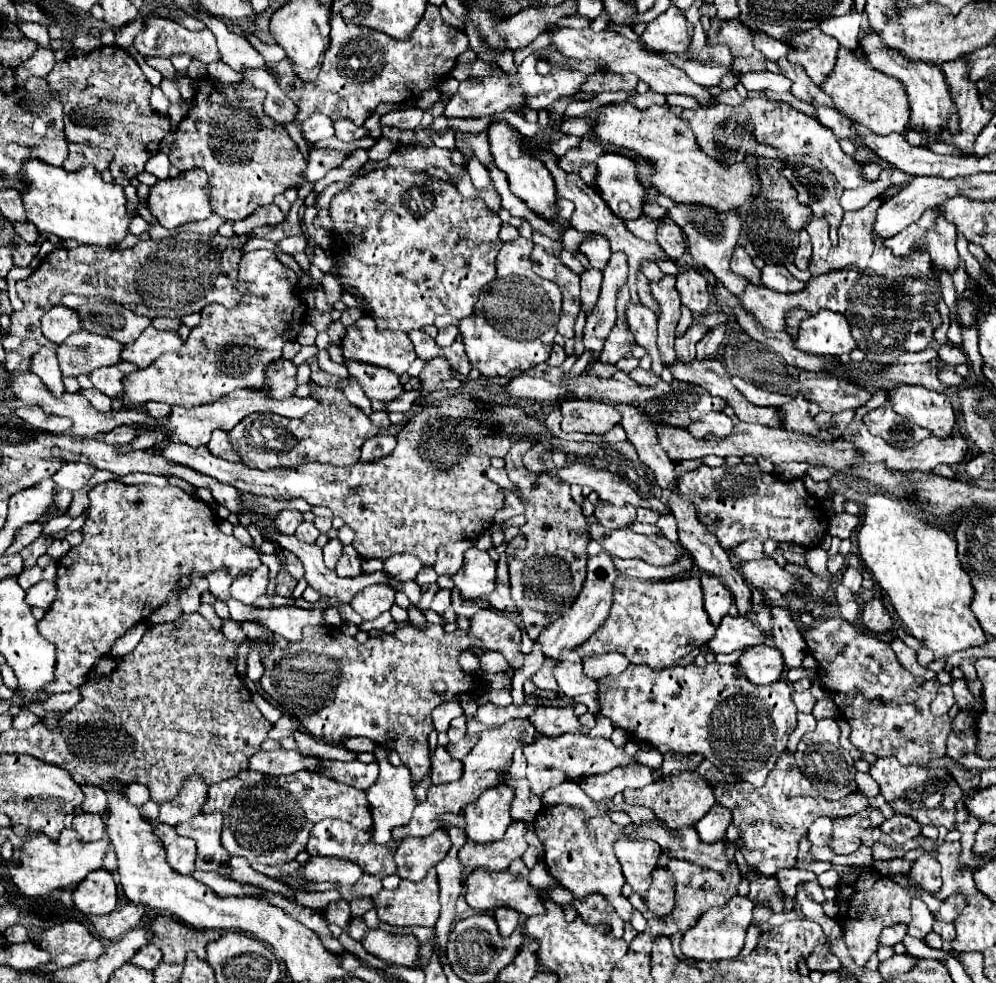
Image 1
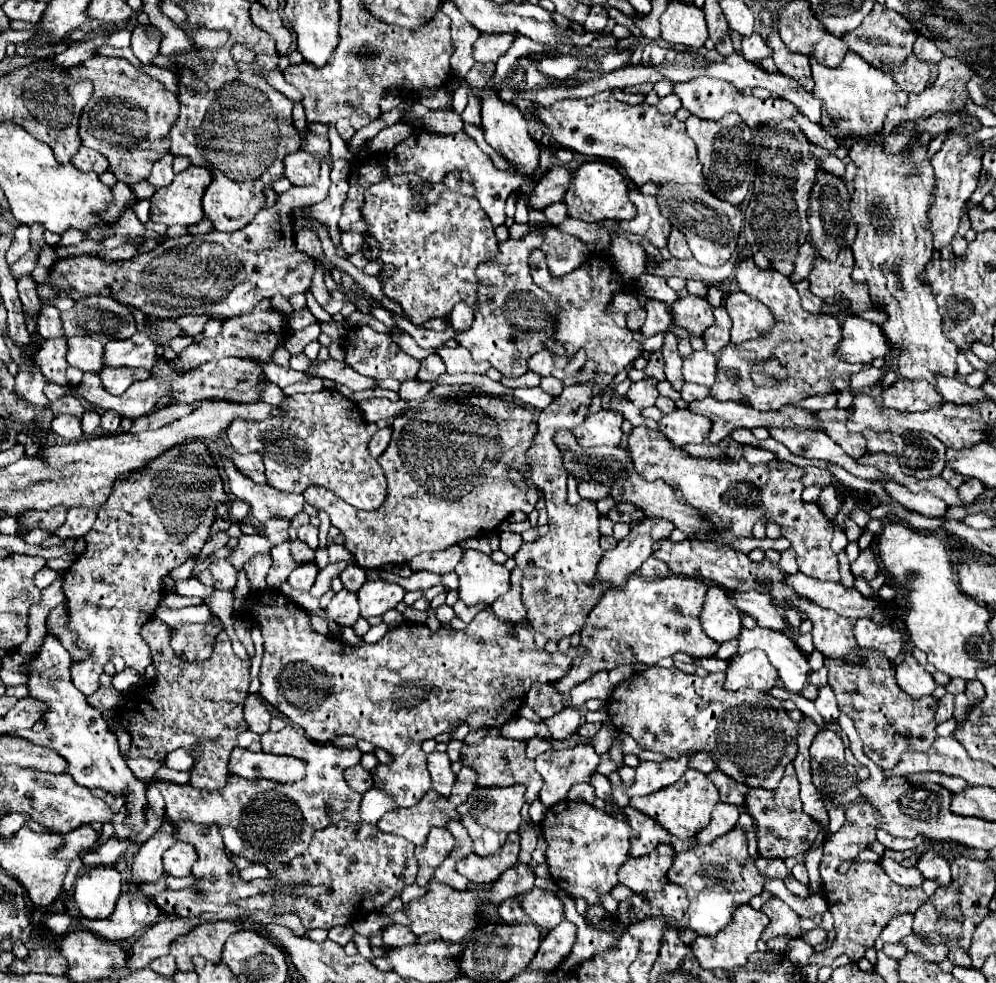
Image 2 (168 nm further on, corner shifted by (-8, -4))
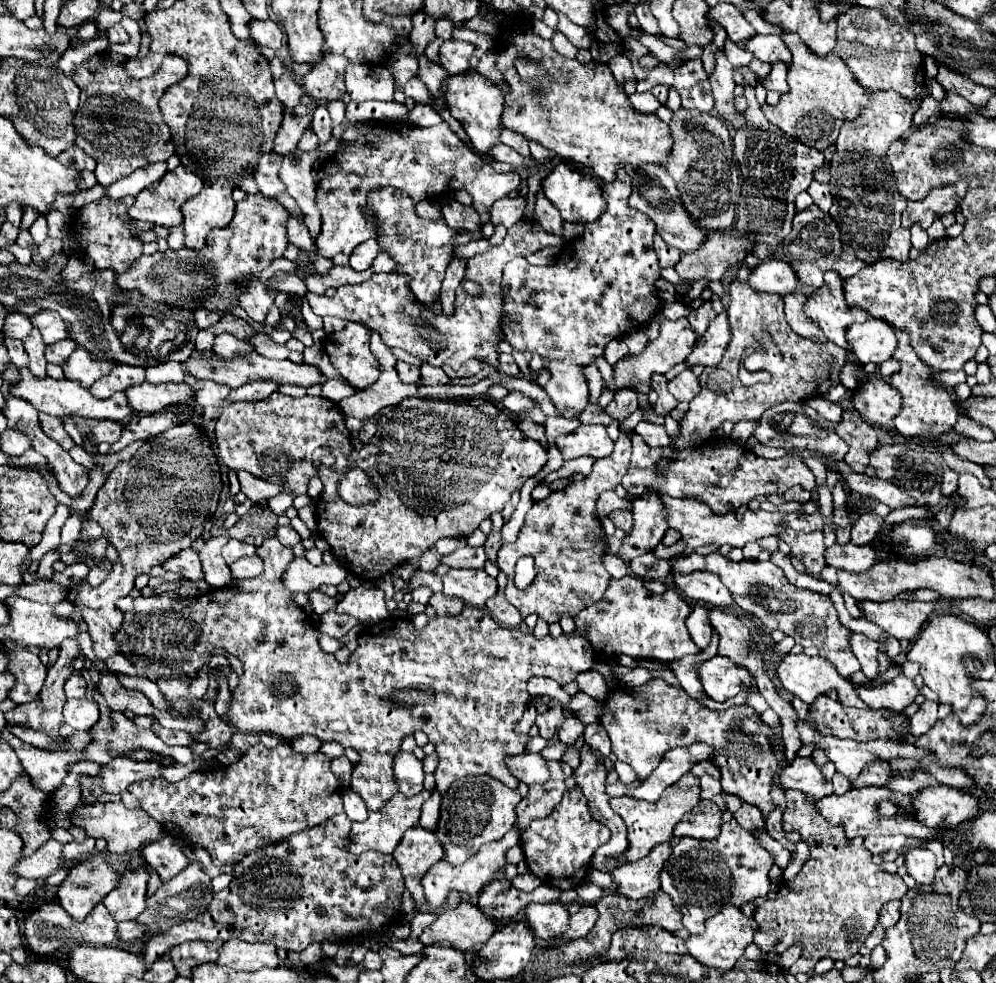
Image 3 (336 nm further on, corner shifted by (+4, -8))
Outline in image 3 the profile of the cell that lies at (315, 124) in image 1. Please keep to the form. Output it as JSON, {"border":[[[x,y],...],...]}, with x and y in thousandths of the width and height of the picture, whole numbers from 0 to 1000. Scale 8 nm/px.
{"border":[[[309,130],[307,134],[305,134],[305,138],[301,140],[301,144],[299,144],[299,151],[301,153],[315,153],[319,149],[319,138]]]}

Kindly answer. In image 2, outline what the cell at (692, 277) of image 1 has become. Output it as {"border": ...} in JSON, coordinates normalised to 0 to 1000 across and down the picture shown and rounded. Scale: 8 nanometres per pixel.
{"border":[[[697,301],[683,303],[675,309],[675,330],[691,336],[697,342],[705,342],[705,338],[715,332],[715,313],[713,309],[699,309]]]}

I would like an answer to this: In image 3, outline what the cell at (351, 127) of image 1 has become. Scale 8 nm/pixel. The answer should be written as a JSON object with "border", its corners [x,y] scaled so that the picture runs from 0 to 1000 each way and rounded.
{"border":[[[321,106],[321,108],[317,110],[311,130],[317,134],[321,146],[327,146],[329,142],[333,142],[333,126],[331,126],[331,116],[329,116],[327,106]]]}

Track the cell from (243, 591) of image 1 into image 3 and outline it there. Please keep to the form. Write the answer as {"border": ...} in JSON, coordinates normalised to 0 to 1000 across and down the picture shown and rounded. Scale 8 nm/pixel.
{"border":[[[233,549],[223,557],[223,566],[227,570],[227,574],[235,574],[237,570],[241,568],[247,568],[247,566],[257,566],[257,555],[253,553],[245,553],[245,551],[239,551],[239,549]]]}

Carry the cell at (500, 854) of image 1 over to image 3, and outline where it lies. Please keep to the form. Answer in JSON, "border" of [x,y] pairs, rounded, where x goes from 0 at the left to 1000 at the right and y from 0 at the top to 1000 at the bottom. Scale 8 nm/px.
{"border":[[[512,844],[504,855],[498,855],[498,857],[492,857],[490,861],[484,861],[480,869],[476,869],[474,873],[470,873],[470,877],[466,877],[466,879],[462,879],[462,881],[454,881],[454,879],[450,879],[448,875],[438,877],[438,879],[426,889],[426,893],[424,893],[428,918],[432,920],[432,924],[440,926],[440,924],[446,920],[446,916],[448,916],[448,911],[450,911],[452,905],[460,905],[460,907],[466,907],[466,909],[470,909],[470,911],[484,907],[484,903],[490,901],[490,897],[494,897],[494,895],[500,891],[500,887],[508,881],[508,867],[510,867],[514,861],[518,861],[520,855],[522,855],[522,852],[520,852],[518,844]]]}

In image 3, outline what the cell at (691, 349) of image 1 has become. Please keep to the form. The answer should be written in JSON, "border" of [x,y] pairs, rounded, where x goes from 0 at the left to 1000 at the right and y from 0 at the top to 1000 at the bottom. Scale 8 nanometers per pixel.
{"border":[[[689,374],[685,380],[681,380],[677,387],[671,389],[671,397],[677,401],[677,405],[683,407],[695,407],[699,401],[703,401],[703,389],[701,383]]]}

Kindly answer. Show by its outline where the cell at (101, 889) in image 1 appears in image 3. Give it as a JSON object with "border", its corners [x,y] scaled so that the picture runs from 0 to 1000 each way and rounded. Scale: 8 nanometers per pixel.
{"border":[[[90,871],[78,877],[68,893],[60,899],[60,922],[78,938],[82,938],[104,911],[116,903],[120,889],[102,873]]]}

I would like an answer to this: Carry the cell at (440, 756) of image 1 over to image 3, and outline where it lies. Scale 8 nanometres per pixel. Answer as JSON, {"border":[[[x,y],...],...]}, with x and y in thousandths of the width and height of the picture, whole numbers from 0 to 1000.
{"border":[[[402,763],[402,767],[398,767],[396,783],[398,783],[398,796],[402,796],[402,806],[406,810],[414,812],[426,804],[428,785],[424,775],[416,767]]]}

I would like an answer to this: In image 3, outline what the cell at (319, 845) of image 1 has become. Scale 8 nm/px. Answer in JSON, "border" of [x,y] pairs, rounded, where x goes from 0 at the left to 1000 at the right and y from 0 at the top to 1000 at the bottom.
{"border":[[[339,828],[329,836],[313,844],[305,844],[301,848],[293,848],[291,852],[271,859],[263,865],[249,869],[239,881],[235,883],[235,893],[231,901],[223,907],[215,909],[213,922],[201,932],[203,940],[177,940],[169,948],[153,950],[151,956],[145,960],[145,968],[141,970],[147,983],[153,983],[165,968],[173,962],[191,956],[231,956],[241,954],[247,958],[273,958],[285,966],[305,966],[313,958],[347,958],[351,952],[359,952],[363,946],[380,944],[386,940],[400,940],[402,932],[402,918],[406,909],[406,893],[394,869],[384,869],[380,865],[365,867],[361,871],[349,867],[351,855],[351,834],[347,828]]]}

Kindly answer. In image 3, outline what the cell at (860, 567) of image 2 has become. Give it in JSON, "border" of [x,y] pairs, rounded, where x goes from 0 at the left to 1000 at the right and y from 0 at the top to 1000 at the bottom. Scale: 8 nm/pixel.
{"border":[[[837,553],[829,562],[829,574],[831,576],[837,576],[841,580],[849,580],[853,584],[865,584],[878,572],[880,572],[880,562],[871,553],[869,555],[857,555],[857,553],[841,555],[841,553]]]}

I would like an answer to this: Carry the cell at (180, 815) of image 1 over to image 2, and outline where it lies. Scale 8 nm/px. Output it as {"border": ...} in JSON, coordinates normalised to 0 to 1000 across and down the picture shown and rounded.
{"border":[[[167,836],[135,871],[133,891],[129,895],[131,905],[137,903],[137,897],[157,897],[157,893],[161,893],[161,889],[165,889],[163,869],[165,869],[165,865],[169,865],[169,861],[175,861],[175,859],[177,859],[175,838]]]}

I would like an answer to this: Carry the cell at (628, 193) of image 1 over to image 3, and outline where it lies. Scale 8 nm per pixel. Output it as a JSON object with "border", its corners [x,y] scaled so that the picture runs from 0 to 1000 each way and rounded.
{"border":[[[572,165],[558,167],[558,171],[546,181],[544,189],[546,189],[548,201],[562,214],[568,226],[584,226],[584,228],[598,226],[598,222],[606,218],[608,205],[606,205],[606,199],[602,197],[602,187],[598,185],[596,179],[580,175],[580,171]]]}

